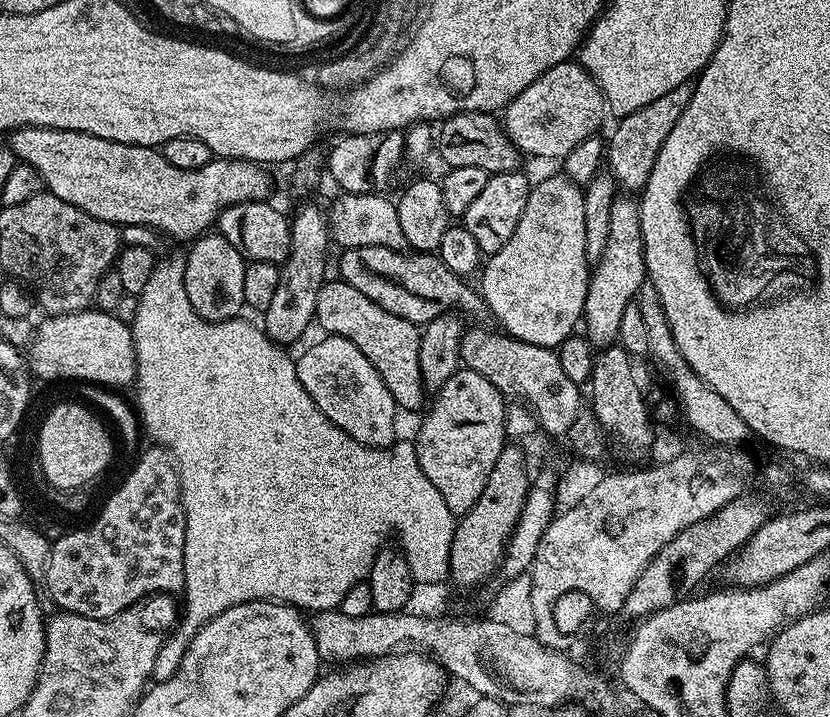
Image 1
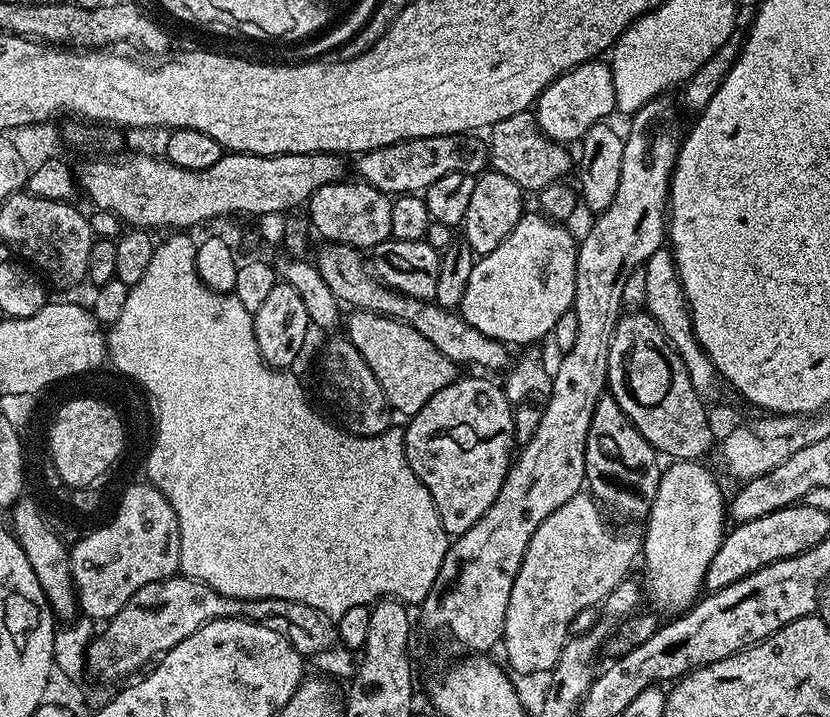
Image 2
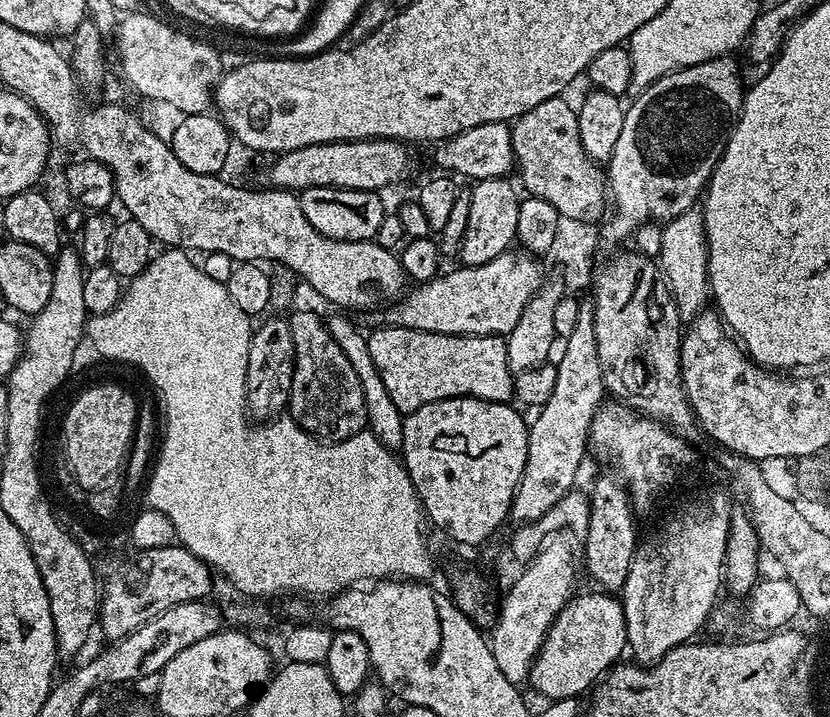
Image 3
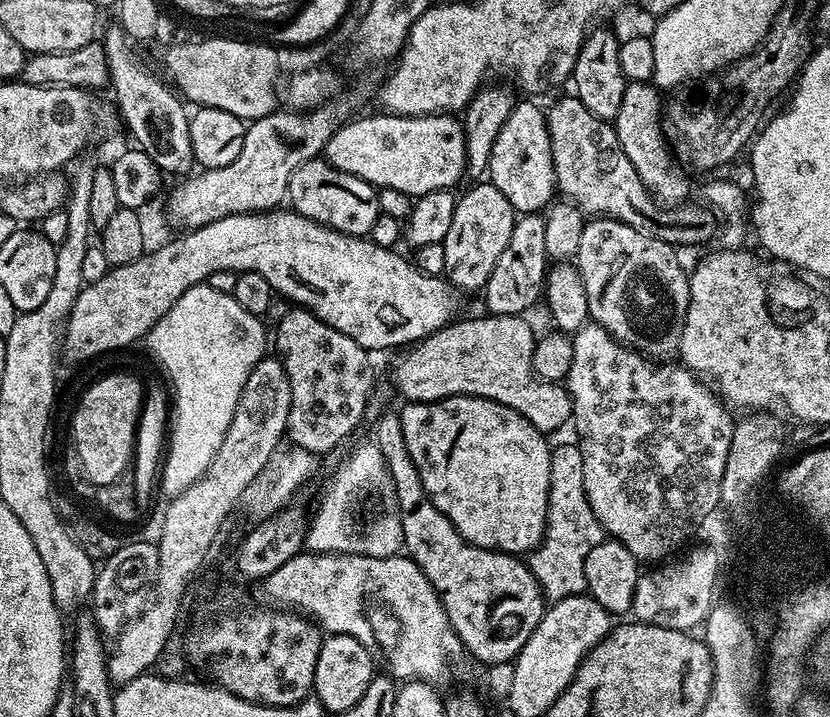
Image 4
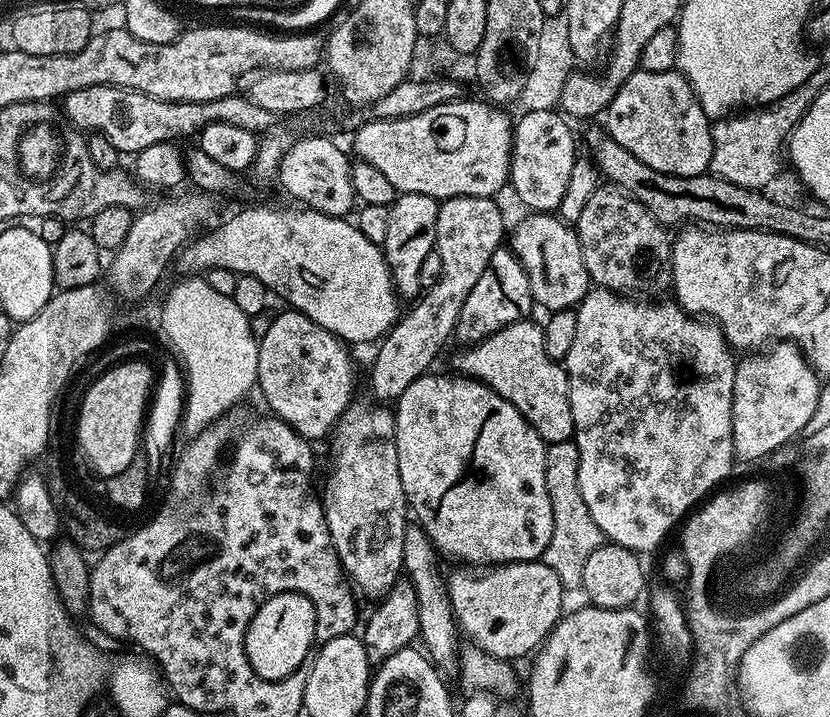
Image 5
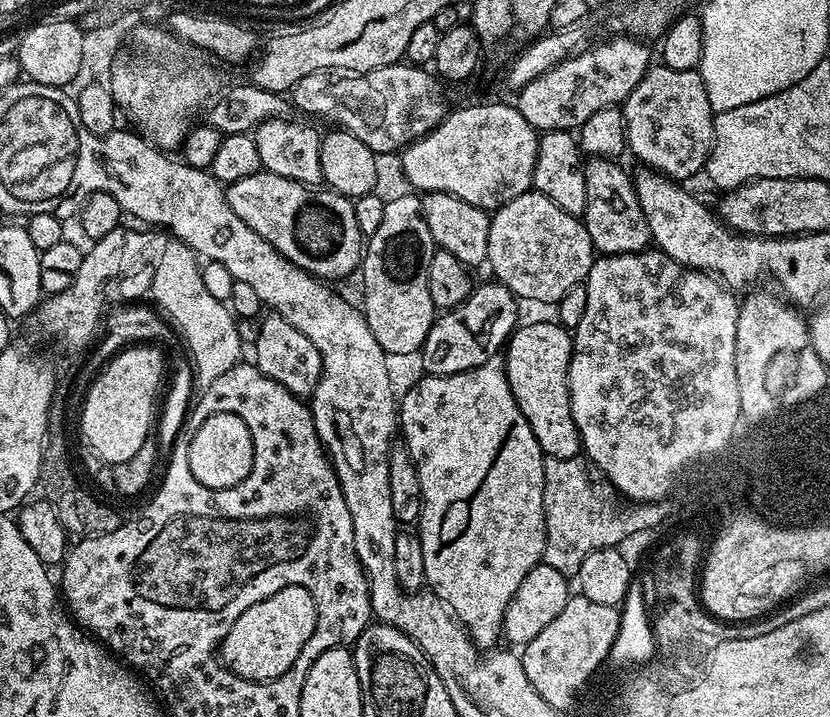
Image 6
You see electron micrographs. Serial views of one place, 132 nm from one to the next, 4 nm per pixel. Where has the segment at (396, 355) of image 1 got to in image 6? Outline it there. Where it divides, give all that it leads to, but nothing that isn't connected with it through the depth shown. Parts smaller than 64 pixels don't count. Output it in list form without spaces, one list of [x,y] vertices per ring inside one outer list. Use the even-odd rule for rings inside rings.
[[[551,319],[540,320],[537,324],[517,327],[508,337],[504,369],[508,375],[508,385],[518,402],[518,410],[530,422],[530,430],[534,430],[534,438],[538,438],[538,446],[545,456],[570,459],[581,455],[580,431],[574,422],[574,414],[570,406],[570,390],[568,389],[568,367],[572,364],[573,333],[559,322]]]

